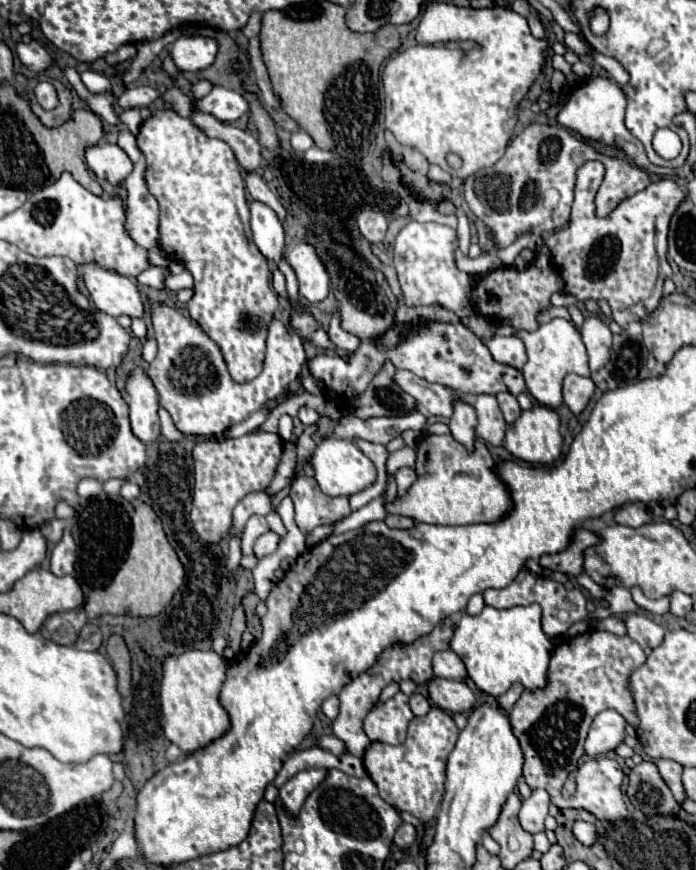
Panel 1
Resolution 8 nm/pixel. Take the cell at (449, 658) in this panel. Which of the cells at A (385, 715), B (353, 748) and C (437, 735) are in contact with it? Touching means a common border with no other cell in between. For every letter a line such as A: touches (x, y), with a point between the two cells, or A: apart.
A: apart
B: touches (433, 655)
C: apart

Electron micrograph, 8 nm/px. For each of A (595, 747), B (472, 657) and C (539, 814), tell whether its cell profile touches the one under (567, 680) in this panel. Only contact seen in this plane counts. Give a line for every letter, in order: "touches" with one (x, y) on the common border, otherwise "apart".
A: touches (594, 719)
B: touches (545, 673)
C: touches (545, 790)

